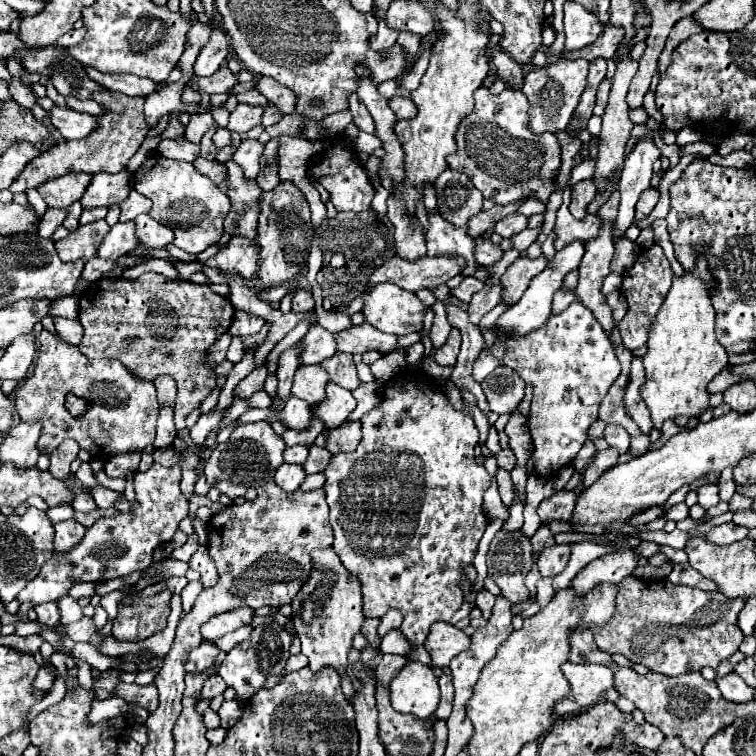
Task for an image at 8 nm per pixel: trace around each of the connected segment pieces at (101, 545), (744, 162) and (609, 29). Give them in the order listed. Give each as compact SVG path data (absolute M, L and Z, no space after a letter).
M153 462L147 472L135 474L133 484L139 502L133 506L133 512L119 514L115 518L99 518L91 528L87 528L87 534L75 548L63 554L53 554L51 562L47 562L47 566L43 566L43 570L19 592L17 600L21 604L31 602L37 606L59 600L67 596L69 588L77 582L99 582L127 576L135 570L147 568L153 562L153 550L159 544L169 542L177 532L177 524L189 514L189 502L179 488L181 468L165 468L159 462Z
M739 150L739 152L731 152L729 156L725 157L716 153L708 158L711 163L725 167L743 168L743 166L751 166L751 164L755 164L755 158L753 158L751 154L747 154L747 152L743 152L743 150Z
M611 22L605 24L603 28L603 34L591 44L591 46L585 46L583 50L575 52L575 54L563 54L563 58L569 58L569 60L575 60L575 58L583 58L587 62L595 60L595 58L613 58L615 52L617 52L617 46L619 46L619 40L623 40L623 28L621 26L613 26Z

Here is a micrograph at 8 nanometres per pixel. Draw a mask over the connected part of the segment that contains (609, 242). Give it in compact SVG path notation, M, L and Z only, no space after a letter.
M603 222L603 228L599 236L585 244L585 256L579 264L579 284L575 288L575 298L583 302L595 318L601 322L601 326L609 332L615 324L611 316L611 308L605 302L605 296L601 294L603 278L611 272L609 262L613 256L613 238L611 228L613 222Z

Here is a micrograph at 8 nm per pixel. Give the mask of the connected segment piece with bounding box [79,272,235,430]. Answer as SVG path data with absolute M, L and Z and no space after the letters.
M147 272L137 280L125 278L101 278L79 296L79 322L83 326L83 340L79 350L87 358L115 358L135 376L143 380L155 380L157 376L171 376L177 382L177 404L175 404L175 428L185 428L185 418L191 410L199 408L201 402L217 386L217 374L207 366L205 354L215 340L229 330L235 308L221 294L211 292L207 286L197 286L189 280L169 280L163 274Z

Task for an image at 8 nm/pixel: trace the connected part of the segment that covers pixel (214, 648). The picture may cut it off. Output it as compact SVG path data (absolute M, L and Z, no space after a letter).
M201 642L195 650L189 652L189 660L195 662L195 666L197 666L199 672L205 672L215 662L217 654L219 654L219 646L217 644L213 644L213 642Z

